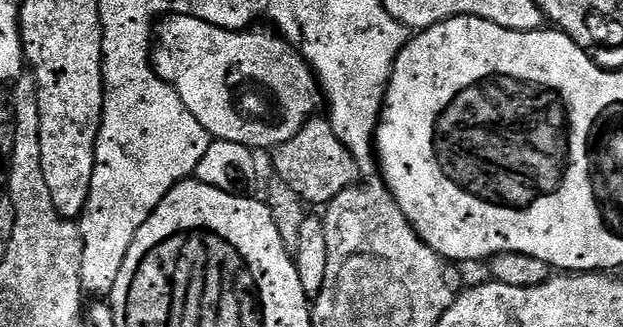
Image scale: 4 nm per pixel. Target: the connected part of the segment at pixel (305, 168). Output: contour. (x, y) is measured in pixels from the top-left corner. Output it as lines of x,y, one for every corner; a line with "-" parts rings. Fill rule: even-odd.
315,117
307,121
304,129
300,129
300,133
292,137
292,141
277,148
273,155
273,174
283,179
307,205
331,203
333,199
340,197
340,193
344,193
344,189
359,182
358,160
352,157
352,153
348,153
340,137
336,137
329,118
326,117

